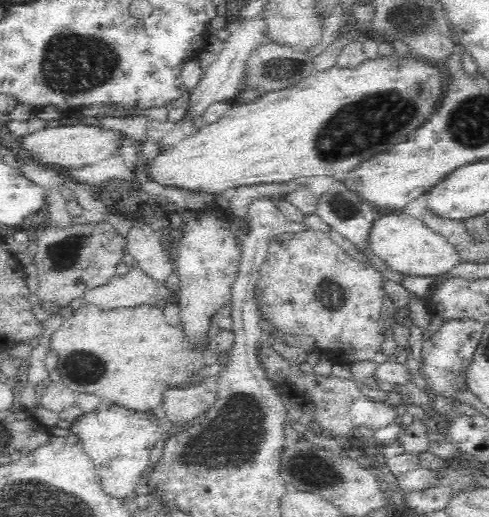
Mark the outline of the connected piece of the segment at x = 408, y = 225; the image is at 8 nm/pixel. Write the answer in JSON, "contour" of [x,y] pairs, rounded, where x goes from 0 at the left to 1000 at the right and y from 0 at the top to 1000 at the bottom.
{"contour":[[[779,410],[759,437],[755,470],[767,493],[785,503],[800,522],[840,534],[892,538],[926,522],[943,505],[930,474],[877,441],[861,420],[849,422],[824,410],[812,410],[812,414]]]}

